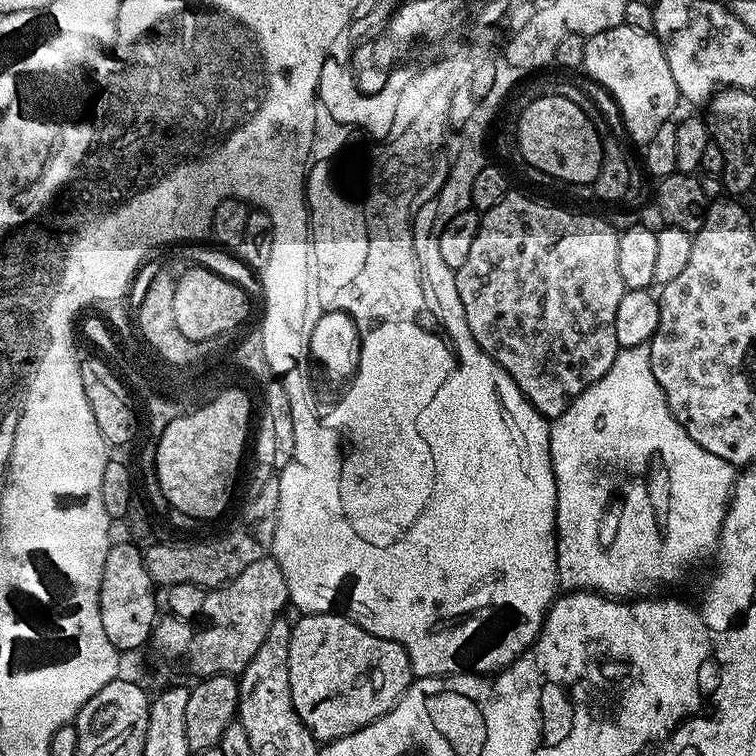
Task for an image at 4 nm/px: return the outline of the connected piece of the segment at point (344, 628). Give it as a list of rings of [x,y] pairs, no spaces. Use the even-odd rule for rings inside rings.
[[[313,612],[301,615],[299,619],[292,624],[290,634],[290,698],[294,698],[298,718],[302,718],[306,730],[310,730],[318,742],[337,740],[362,730],[370,722],[385,716],[412,685],[412,663],[408,651],[398,642],[378,638],[348,617],[335,612]],[[364,675],[380,676],[380,696],[348,696],[359,686]]]

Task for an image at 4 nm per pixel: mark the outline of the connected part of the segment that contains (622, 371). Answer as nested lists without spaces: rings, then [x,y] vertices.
[[[648,344],[621,348],[614,358],[614,366],[598,378],[588,388],[583,388],[570,402],[570,406],[560,416],[551,421],[548,433],[550,434],[550,458],[556,479],[556,561],[560,584],[568,590],[583,590],[599,592],[602,596],[613,598],[648,598],[659,588],[668,588],[676,584],[688,571],[692,564],[699,562],[703,556],[711,557],[718,541],[722,522],[728,513],[728,501],[732,498],[732,487],[736,484],[737,469],[726,463],[718,454],[710,454],[710,450],[702,450],[690,434],[672,416],[670,406],[664,397],[662,386],[654,382],[654,374],[650,370],[650,354]]]

